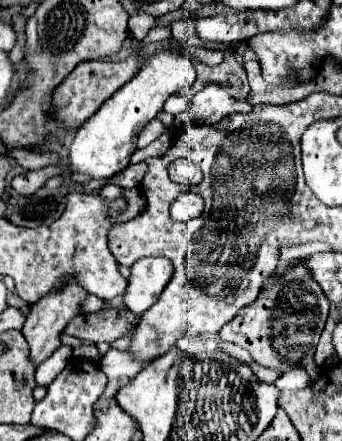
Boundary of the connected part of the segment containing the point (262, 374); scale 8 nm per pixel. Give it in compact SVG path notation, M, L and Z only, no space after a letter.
M244 361L244 363L253 371L259 381L273 383L276 379L283 375L281 371L261 367L253 361Z

